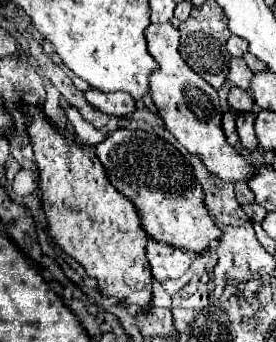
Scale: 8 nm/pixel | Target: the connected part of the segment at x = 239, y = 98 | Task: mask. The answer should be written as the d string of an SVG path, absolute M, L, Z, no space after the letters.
M232 87L230 89L230 93L228 93L228 105L236 113L248 113L248 111L254 109L254 101L252 101L250 93L240 89L240 87Z

